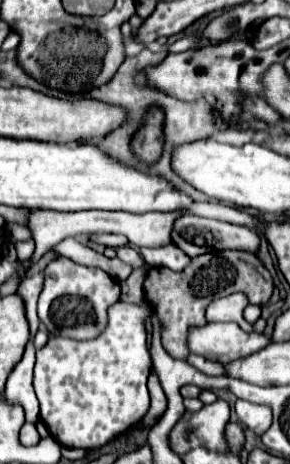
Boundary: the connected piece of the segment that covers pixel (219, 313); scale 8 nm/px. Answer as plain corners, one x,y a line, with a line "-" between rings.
235,293
235,295
229,295
229,297
223,297
223,299
217,299
213,301
209,307
207,307
207,321
211,323
219,323
219,321
233,321
237,323
243,331
250,333
253,331
253,326
243,319
243,312
247,307
247,297
243,293

